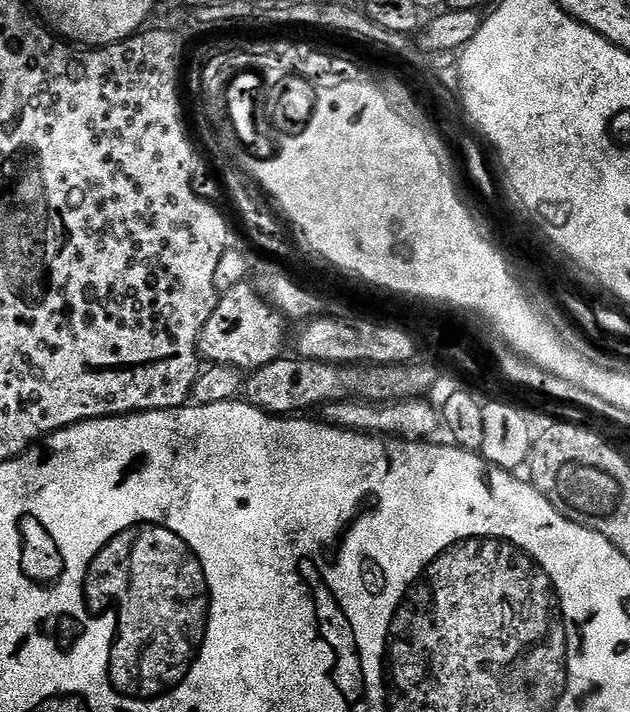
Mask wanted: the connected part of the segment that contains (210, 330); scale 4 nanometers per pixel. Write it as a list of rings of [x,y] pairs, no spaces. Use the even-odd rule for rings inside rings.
[[[245,282],[223,292],[214,314],[210,314],[210,322],[202,326],[200,355],[208,364],[229,364],[241,370],[255,370],[281,355],[286,317],[250,285]]]

